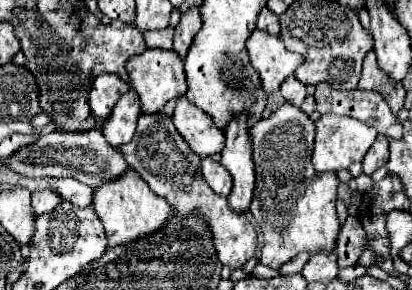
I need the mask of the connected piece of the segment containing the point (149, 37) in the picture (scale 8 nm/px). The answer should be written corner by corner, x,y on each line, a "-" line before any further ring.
163,28
163,30
145,30
145,42
147,48
163,48
169,50
173,46
173,28

